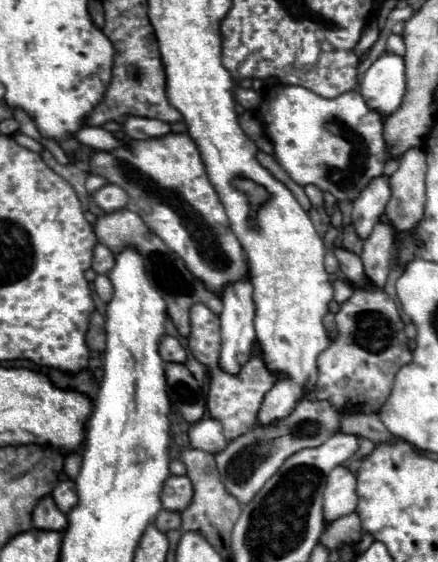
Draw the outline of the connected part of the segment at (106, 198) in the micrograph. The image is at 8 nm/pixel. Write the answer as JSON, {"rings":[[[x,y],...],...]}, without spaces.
{"rings":[[[107,183],[105,187],[101,187],[99,191],[93,193],[93,199],[95,203],[105,211],[105,213],[113,213],[113,211],[119,211],[127,205],[129,197],[125,193],[125,189],[121,189],[119,185],[113,185],[113,183]]]}

